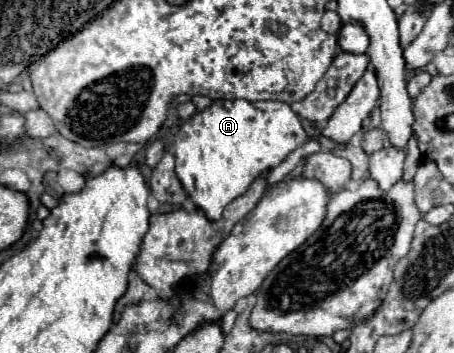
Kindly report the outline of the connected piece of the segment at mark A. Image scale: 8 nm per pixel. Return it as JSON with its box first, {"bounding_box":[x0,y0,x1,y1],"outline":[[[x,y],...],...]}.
{"bounding_box":[172,99,307,221],"outline":[[[219,99],[219,101],[213,101],[207,109],[197,111],[191,119],[187,119],[187,121],[181,125],[179,133],[175,135],[172,149],[175,159],[177,159],[177,163],[175,163],[175,173],[177,173],[179,181],[183,183],[183,187],[187,189],[187,193],[193,197],[195,205],[197,205],[199,209],[203,209],[209,219],[217,221],[217,219],[221,219],[221,213],[223,213],[225,205],[229,205],[235,197],[243,195],[255,177],[259,177],[259,175],[263,175],[265,171],[277,167],[293,149],[297,149],[297,147],[303,145],[305,141],[307,141],[307,135],[305,135],[305,131],[303,131],[303,127],[301,127],[299,115],[295,115],[295,111],[293,111],[287,103],[283,103],[283,101],[253,101],[253,103],[251,103],[251,101],[247,101],[247,99],[235,99],[235,101],[223,101],[223,99]]]}

